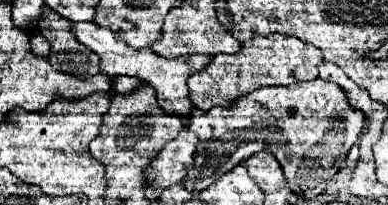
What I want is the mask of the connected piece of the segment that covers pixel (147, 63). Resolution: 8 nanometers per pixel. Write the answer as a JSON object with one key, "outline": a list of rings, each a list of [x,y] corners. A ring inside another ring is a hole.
{"outline":[[[73,23],[71,33],[75,35],[75,39],[79,43],[83,43],[85,47],[89,47],[91,51],[95,51],[101,59],[101,73],[113,77],[137,77],[145,83],[149,83],[155,91],[157,91],[157,101],[161,105],[161,109],[169,115],[179,115],[185,123],[185,117],[189,115],[189,111],[193,109],[193,103],[189,99],[189,89],[187,89],[187,77],[193,75],[195,71],[199,71],[199,67],[205,67],[205,63],[211,61],[209,55],[187,55],[187,57],[177,57],[177,59],[165,59],[161,55],[151,53],[149,49],[133,49],[133,47],[125,47],[125,43],[117,41],[113,31],[103,29],[95,23]]]}

